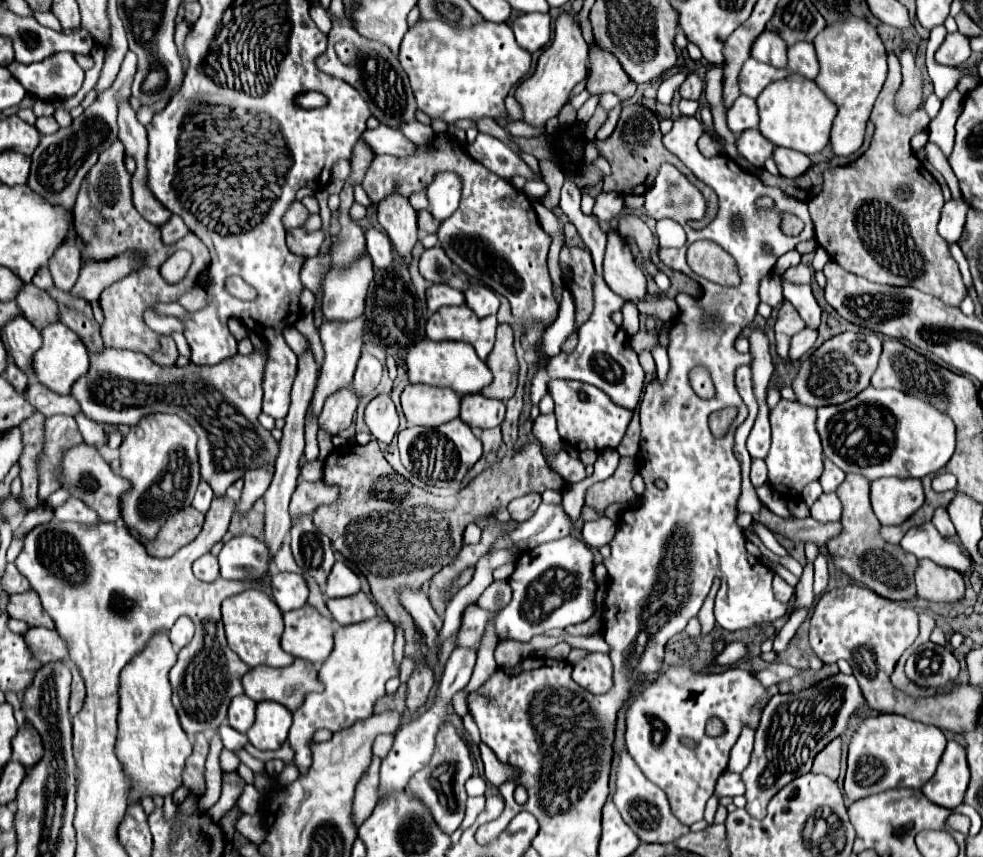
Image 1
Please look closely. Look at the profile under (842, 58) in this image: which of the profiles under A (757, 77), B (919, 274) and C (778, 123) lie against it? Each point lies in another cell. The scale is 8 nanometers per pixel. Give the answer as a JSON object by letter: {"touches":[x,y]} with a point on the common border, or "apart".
{"A":"apart","B":{"touches":[881,87]},"C":{"touches":[830,101]}}

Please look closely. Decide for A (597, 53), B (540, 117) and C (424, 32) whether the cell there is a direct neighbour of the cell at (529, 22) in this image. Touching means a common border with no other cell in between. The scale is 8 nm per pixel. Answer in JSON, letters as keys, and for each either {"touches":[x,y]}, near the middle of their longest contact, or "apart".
{"A":"apart","B":{"touches":[548,42]},"C":{"touches":[517,41]}}

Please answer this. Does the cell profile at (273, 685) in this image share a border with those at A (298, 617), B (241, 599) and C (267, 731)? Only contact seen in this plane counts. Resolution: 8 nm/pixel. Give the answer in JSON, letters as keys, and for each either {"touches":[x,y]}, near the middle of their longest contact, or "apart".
{"A":{"touches":[307,660]},"B":{"touches":[272,666]},"C":{"touches":[276,701]}}

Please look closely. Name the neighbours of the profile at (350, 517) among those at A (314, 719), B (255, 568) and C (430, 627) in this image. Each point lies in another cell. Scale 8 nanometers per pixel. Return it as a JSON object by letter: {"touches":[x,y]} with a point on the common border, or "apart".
{"A":{"touches":[387,618]},"B":"apart","C":{"touches":[404,607]}}

